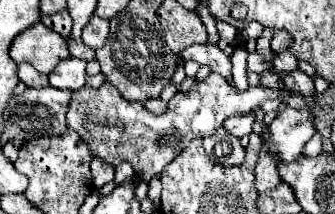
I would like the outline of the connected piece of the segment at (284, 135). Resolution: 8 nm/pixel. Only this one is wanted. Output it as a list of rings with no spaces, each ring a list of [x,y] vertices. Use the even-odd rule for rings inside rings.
[[[287,107],[273,119],[269,131],[271,151],[277,151],[279,161],[291,163],[301,155],[305,143],[317,133],[317,127],[313,113]]]

